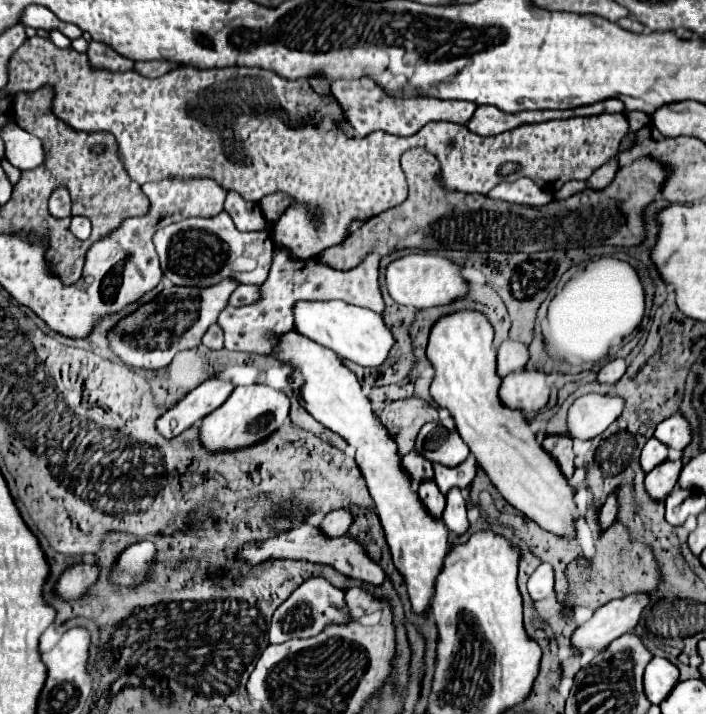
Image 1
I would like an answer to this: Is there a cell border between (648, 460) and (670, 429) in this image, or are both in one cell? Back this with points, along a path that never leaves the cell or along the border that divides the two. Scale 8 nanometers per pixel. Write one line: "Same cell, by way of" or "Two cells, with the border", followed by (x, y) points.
Two cells, with the border (654, 436), (656, 437), (656, 439), (662, 441), (663, 444), (669, 446), (669, 449)

